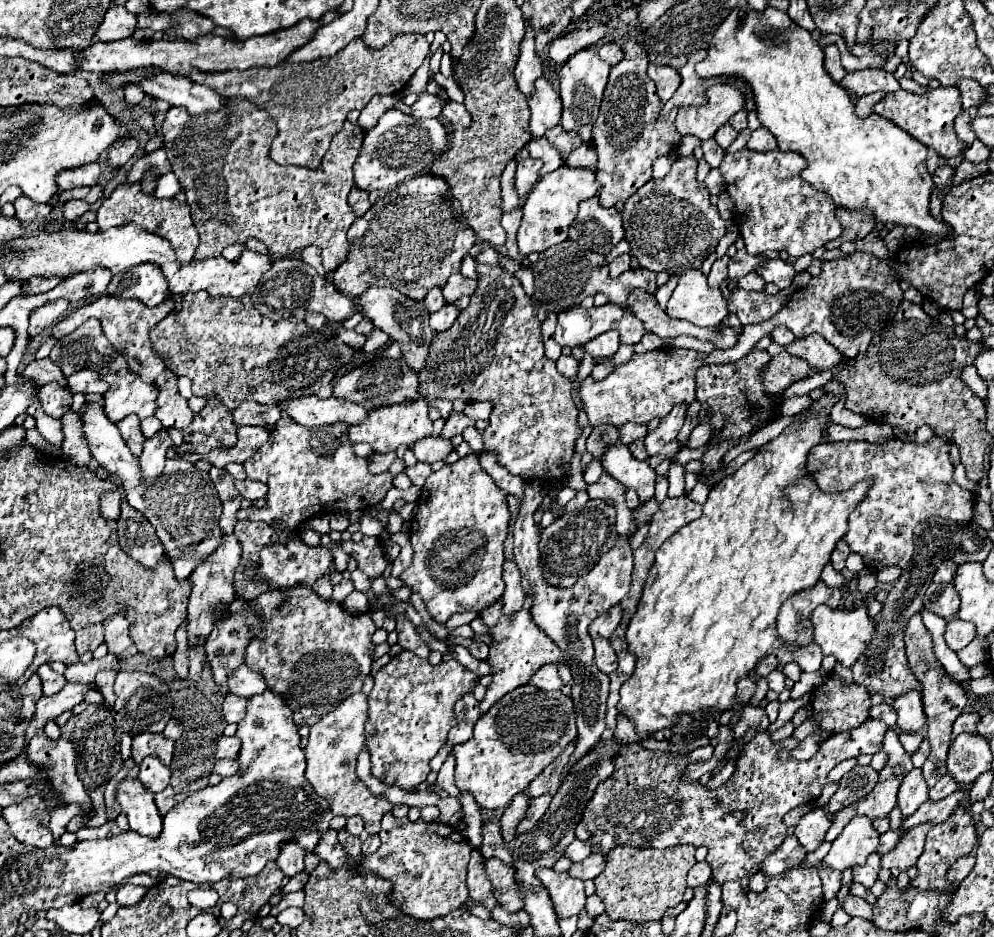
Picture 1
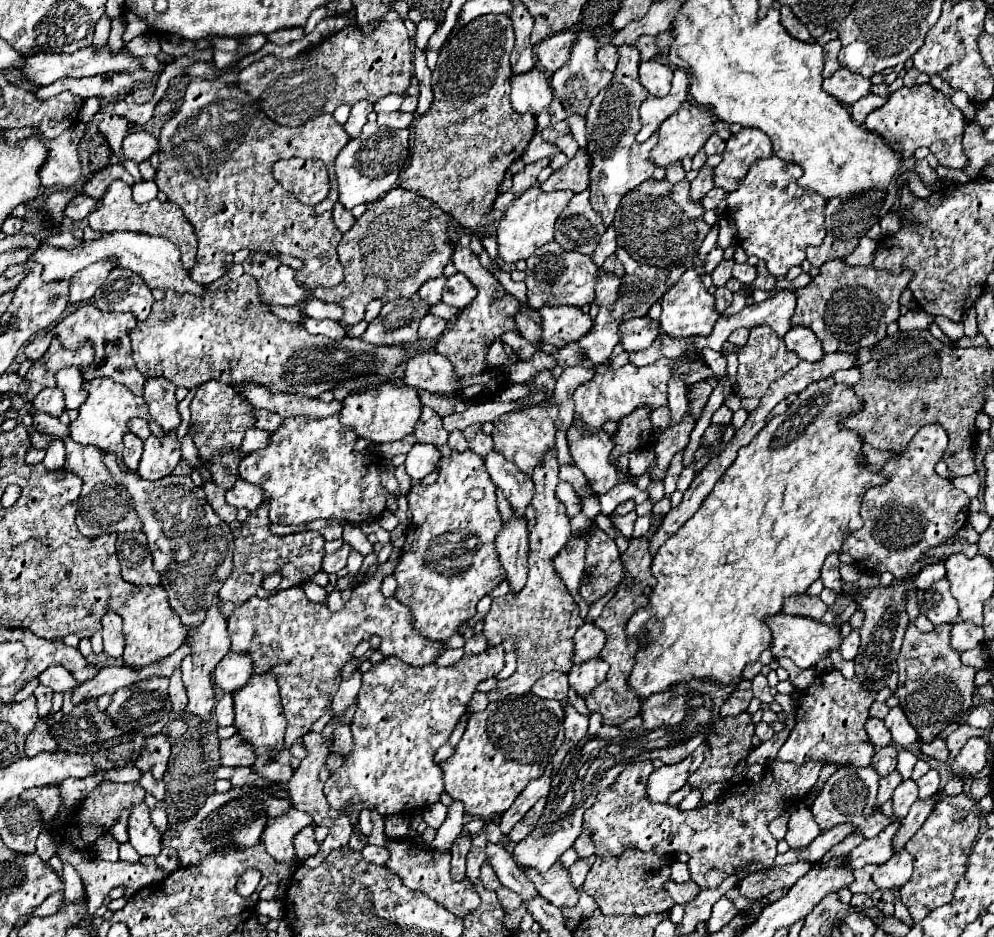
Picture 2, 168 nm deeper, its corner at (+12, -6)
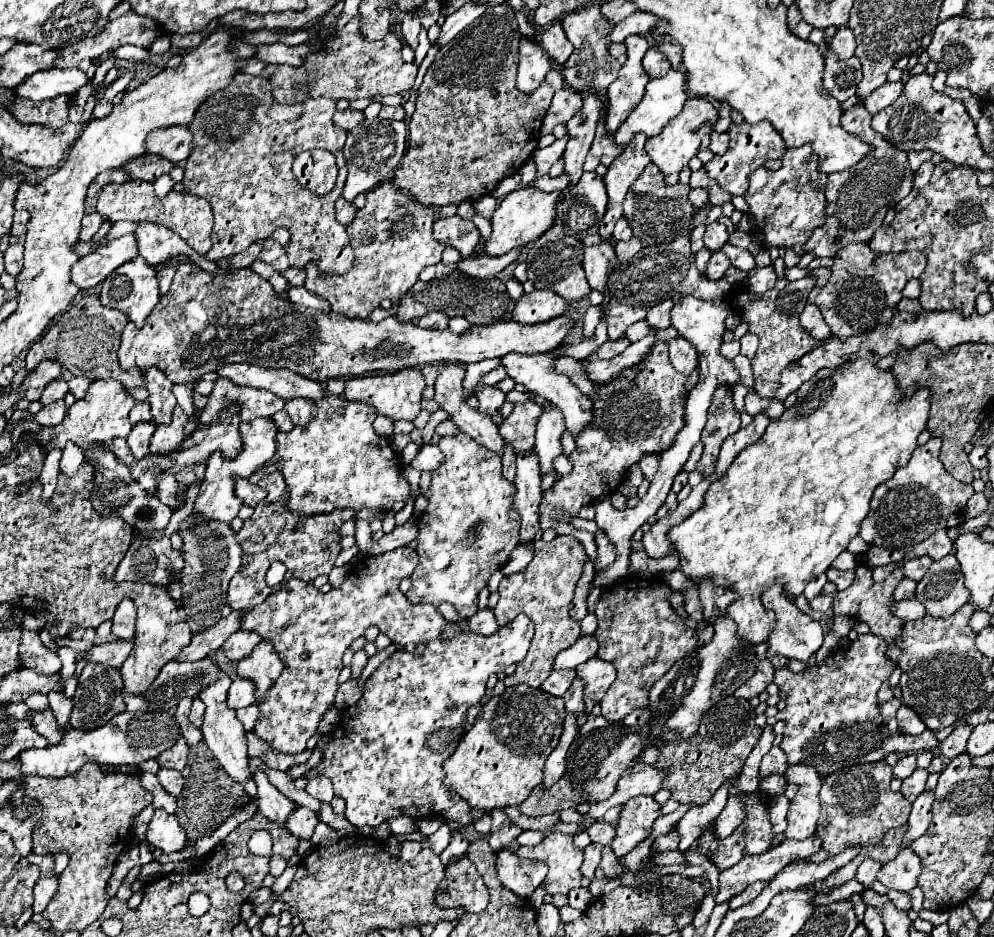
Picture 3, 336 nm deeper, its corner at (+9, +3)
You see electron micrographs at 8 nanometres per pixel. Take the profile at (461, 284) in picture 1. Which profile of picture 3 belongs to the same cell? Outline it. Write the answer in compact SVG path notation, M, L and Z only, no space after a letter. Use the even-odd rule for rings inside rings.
M515 249L513 253L507 253L503 257L489 257L489 255L475 255L469 259L461 259L457 263L457 269L473 279L485 281L495 277L499 271L503 271L511 261L515 261L519 257L521 249Z

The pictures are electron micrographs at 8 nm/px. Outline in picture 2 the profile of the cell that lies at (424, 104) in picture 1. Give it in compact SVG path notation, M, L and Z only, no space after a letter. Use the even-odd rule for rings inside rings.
M406 112L378 114L378 124L380 126L390 126L390 128L410 128L412 120L414 120L414 114L406 114Z

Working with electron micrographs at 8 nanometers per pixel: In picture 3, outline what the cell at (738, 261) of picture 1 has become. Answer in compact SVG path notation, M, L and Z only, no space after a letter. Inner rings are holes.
M717 251L711 255L709 263L707 263L707 271L705 271L705 277L707 279L721 279L723 273L729 269L731 261L729 257L723 253L723 251Z

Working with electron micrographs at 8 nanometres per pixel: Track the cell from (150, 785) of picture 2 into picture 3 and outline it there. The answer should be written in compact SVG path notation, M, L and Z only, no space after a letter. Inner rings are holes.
M159 769L157 771L157 777L159 777L159 783L165 787L167 793L171 795L179 795L181 789L183 789L183 777L179 771L173 771L173 769Z

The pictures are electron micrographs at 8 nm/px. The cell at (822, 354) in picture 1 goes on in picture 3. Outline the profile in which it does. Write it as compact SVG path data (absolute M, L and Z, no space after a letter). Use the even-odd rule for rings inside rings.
M805 305L803 313L799 315L799 323L801 323L803 329L807 329L819 341L825 341L825 339L831 337L831 331L825 325L825 321L821 317L821 311L815 305Z

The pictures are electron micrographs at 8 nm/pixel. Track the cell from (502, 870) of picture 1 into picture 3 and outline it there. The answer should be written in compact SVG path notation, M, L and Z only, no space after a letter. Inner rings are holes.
M497 851L497 877L515 895L527 899L545 879L545 865L533 861L521 861L513 851Z

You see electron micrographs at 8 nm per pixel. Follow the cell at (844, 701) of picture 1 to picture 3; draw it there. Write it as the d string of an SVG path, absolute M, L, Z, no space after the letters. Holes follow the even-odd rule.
M859 635L849 647L835 649L821 667L809 667L801 673L791 673L787 667L775 671L779 691L787 693L787 707L777 713L785 721L781 749L787 761L813 765L821 775L837 769L875 763L889 753L919 753L935 751L941 741L933 731L925 729L921 735L889 733L879 717L877 691L889 679L895 663L885 657L885 641L877 635Z

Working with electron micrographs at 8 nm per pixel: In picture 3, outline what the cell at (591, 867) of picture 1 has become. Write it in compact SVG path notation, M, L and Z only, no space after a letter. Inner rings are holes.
M591 843L591 845L587 845L585 847L585 861L583 861L583 865L581 865L581 873L585 875L585 877L589 877L589 879L593 879L593 873L595 873L595 869L597 869L597 865L599 865L599 861L601 861L601 845L597 845L597 843Z

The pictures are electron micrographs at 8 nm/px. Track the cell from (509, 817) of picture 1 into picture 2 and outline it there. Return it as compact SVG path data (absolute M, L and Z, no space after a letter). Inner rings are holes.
M548 764L544 776L538 778L538 780L534 780L534 782L530 782L528 788L516 798L516 802L512 804L512 808L502 814L500 830L502 830L504 834L508 834L508 832L514 828L514 824L516 824L540 798L544 798L544 796L550 794L550 788L552 788L550 782L552 782L552 766Z

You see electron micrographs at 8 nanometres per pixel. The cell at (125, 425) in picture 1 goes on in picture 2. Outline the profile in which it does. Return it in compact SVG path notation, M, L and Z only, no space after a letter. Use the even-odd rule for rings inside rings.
M126 434L124 436L124 464L136 472L138 470L138 462L140 462L140 456L142 456L142 440L134 434Z

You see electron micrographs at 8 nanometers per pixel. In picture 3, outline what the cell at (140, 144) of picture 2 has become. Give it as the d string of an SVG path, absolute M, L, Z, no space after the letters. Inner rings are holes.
M185 125L155 129L145 141L147 153L165 157L169 161L183 161L191 149L191 133Z

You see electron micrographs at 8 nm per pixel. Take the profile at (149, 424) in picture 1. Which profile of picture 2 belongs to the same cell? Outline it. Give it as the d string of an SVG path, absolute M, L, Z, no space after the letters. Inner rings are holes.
M132 418L130 420L130 432L136 434L138 438L146 440L150 436L150 428L148 428L148 422L144 418Z

